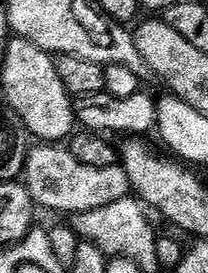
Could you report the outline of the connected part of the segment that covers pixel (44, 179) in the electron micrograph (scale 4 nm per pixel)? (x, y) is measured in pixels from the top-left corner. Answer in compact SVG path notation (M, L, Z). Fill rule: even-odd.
M61 145L34 146L25 162L23 182L38 208L72 213L94 211L103 205L111 205L126 198L131 191L129 178L120 166L95 169L91 165L83 165Z

